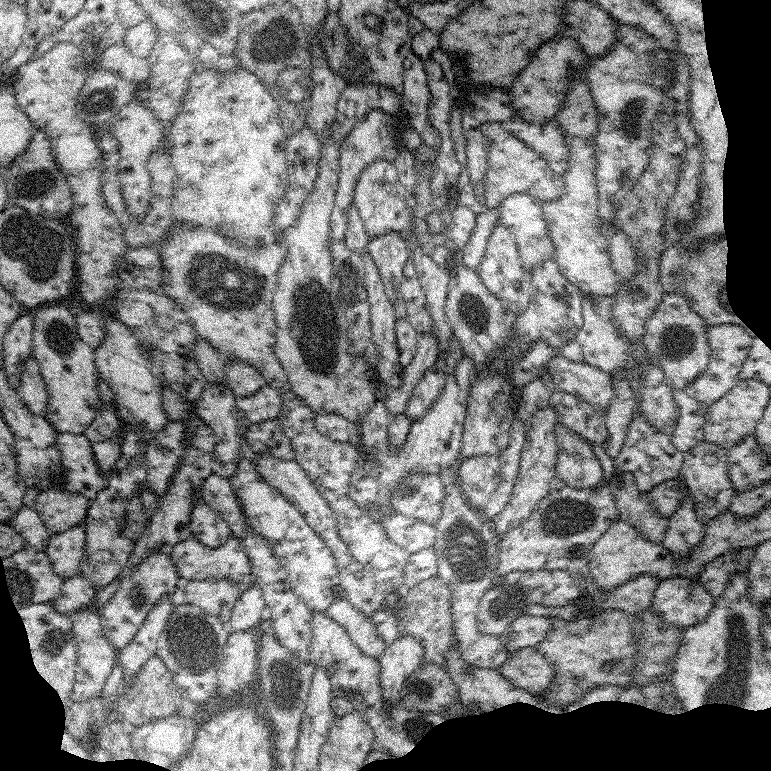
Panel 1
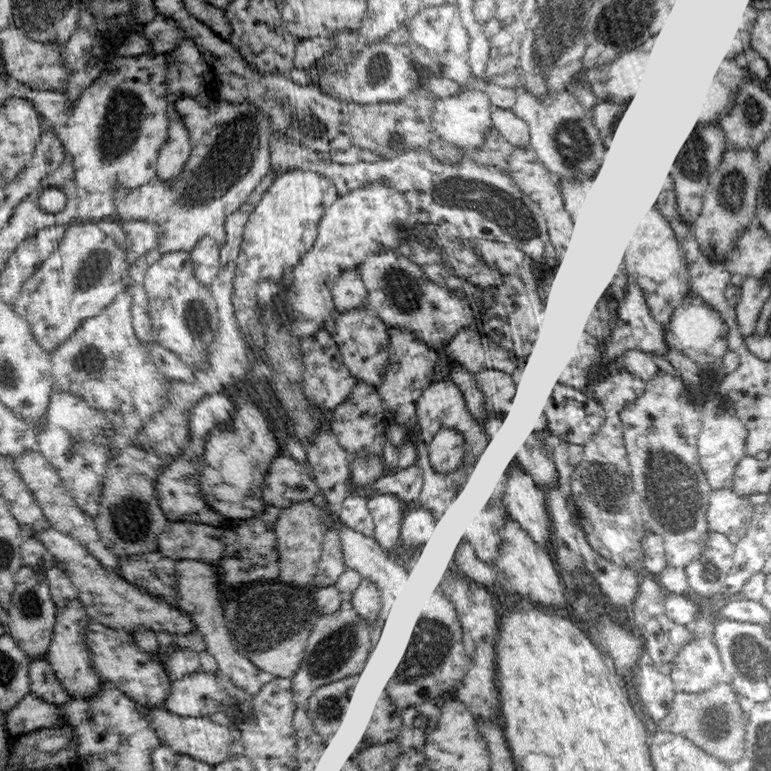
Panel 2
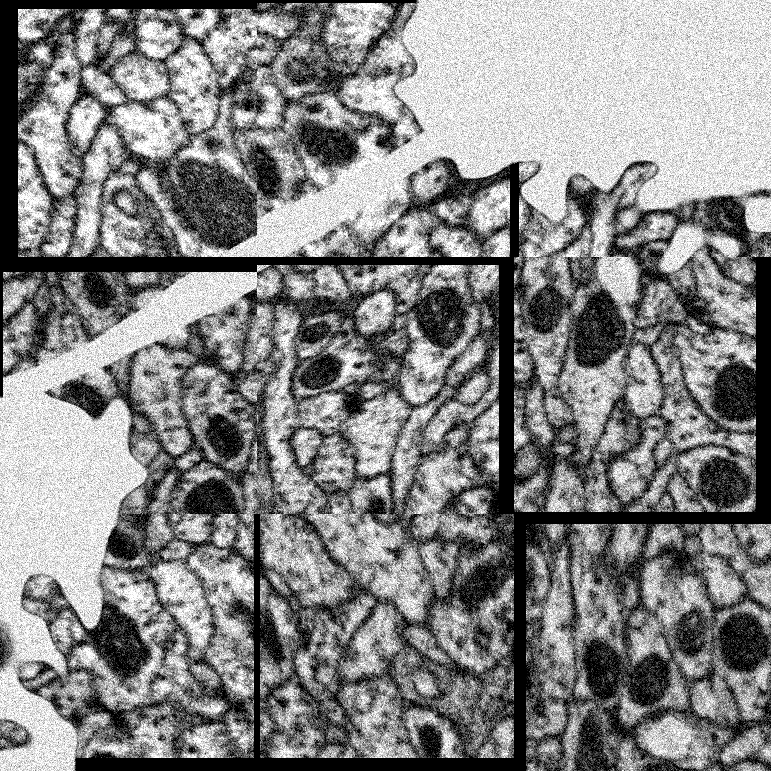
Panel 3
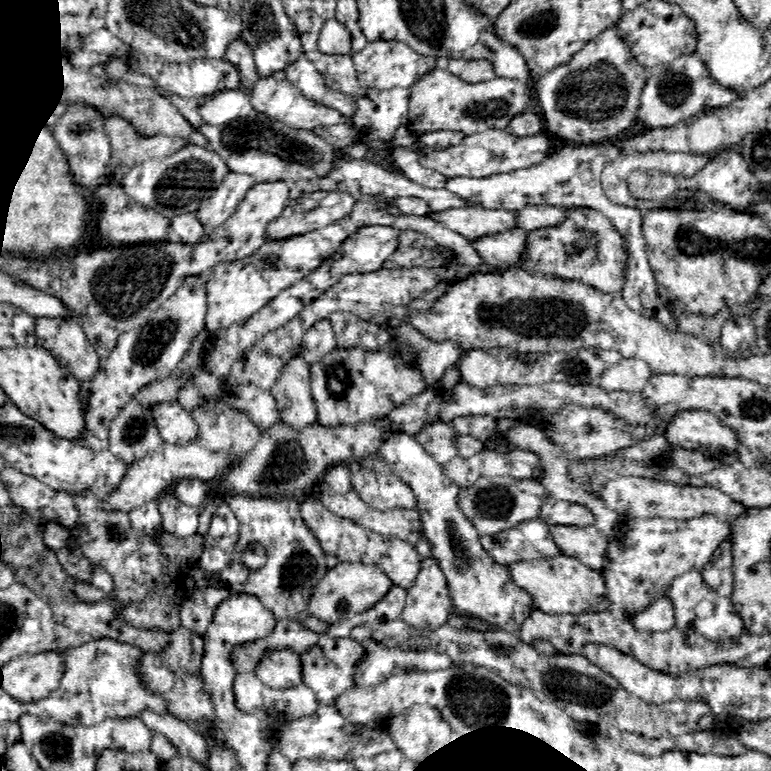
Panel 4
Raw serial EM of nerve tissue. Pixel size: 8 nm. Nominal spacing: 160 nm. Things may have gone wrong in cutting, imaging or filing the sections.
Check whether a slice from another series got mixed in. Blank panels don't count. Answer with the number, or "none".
none

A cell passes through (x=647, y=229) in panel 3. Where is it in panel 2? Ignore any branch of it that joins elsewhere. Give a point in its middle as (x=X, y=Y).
(x=749, y=610)

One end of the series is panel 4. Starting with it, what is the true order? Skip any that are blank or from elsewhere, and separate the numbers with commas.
4, 1, 3, 2

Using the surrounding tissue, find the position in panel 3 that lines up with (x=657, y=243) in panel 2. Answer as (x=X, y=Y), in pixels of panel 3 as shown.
(x=620, y=587)

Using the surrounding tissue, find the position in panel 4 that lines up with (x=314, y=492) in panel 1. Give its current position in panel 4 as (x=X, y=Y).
(x=335, y=283)

